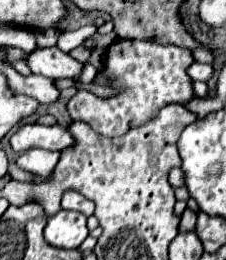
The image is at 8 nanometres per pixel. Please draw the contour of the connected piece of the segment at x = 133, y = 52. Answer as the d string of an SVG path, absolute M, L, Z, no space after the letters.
M153 37L151 39L115 39L109 47L107 47L107 55L103 61L103 71L93 79L93 83L99 85L107 85L111 89L117 89L119 93L113 97L97 97L95 93L87 91L87 89L79 89L67 103L67 113L71 115L73 121L85 121L91 125L91 129L103 137L121 137L125 135L129 129L139 127L147 121L153 119L153 115L157 115L161 111L163 105L169 103L187 103L187 99L195 97L193 91L193 79L187 75L187 69L195 63L193 53L189 49L181 49L177 45L163 45L157 43Z

